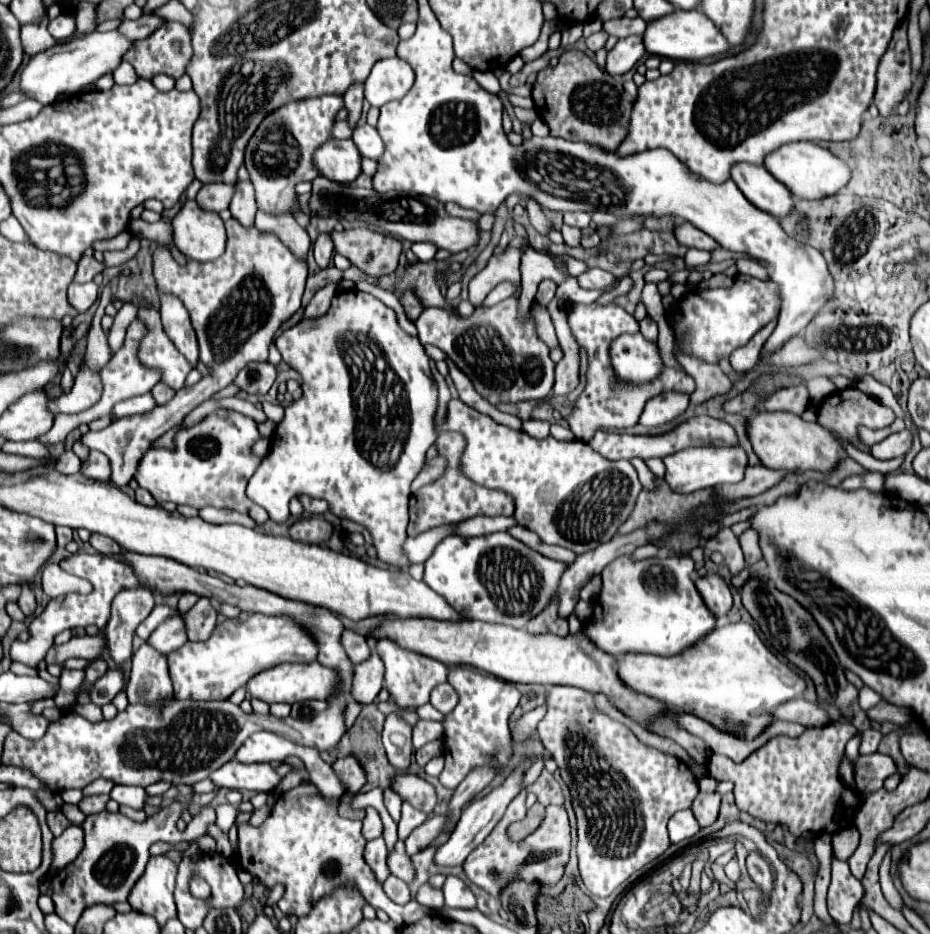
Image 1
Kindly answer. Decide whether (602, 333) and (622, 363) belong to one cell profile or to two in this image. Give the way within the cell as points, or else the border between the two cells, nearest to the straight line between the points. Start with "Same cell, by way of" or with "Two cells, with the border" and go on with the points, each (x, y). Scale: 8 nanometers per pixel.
Two cells, with the border (621, 335), (613, 339), (608, 348), (612, 374), (614, 374), (618, 382), (632, 386), (644, 386), (658, 379), (665, 368)

